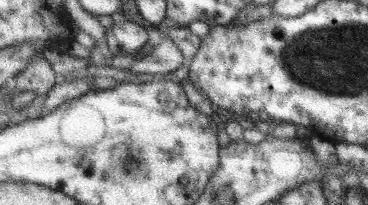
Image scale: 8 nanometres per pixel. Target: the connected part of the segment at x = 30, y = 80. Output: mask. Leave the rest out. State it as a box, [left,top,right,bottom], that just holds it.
[17,56,57,95]

